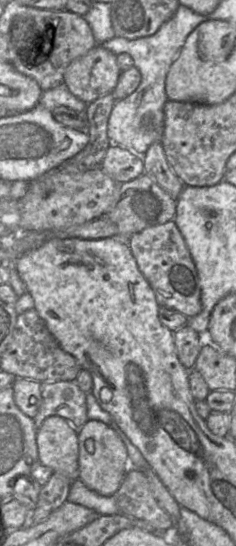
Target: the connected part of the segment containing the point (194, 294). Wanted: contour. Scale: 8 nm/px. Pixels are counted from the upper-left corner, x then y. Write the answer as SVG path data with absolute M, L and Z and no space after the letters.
M171 220L133 234L127 241L138 269L152 287L159 306L178 311L188 318L202 310L201 289L194 262L176 223Z

